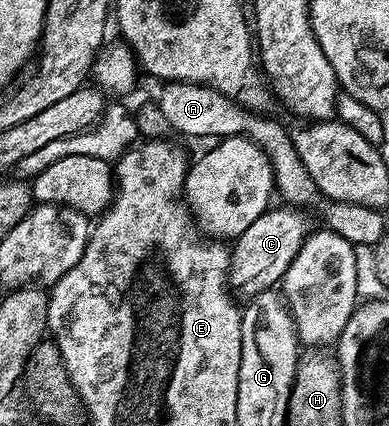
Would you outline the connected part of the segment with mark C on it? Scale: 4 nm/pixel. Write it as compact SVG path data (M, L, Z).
M290 207L281 208L267 209L256 223L252 223L252 227L248 227L248 231L241 233L233 242L228 285L239 298L249 299L265 289L274 289L286 274L292 259L296 259L296 251L300 251L306 242L308 228L300 215L302 213Z

